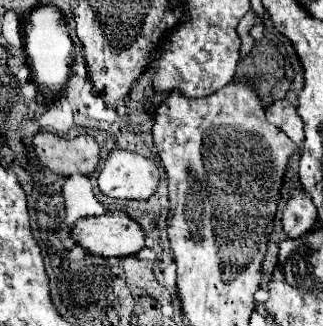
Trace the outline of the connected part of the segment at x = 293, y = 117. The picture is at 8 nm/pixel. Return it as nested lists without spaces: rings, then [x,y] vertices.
[[[281,99],[281,101],[275,101],[273,105],[267,107],[267,121],[277,125],[281,131],[287,133],[287,137],[297,145],[297,151],[301,151],[301,145],[303,145],[303,121],[301,117],[297,115],[295,107]]]

